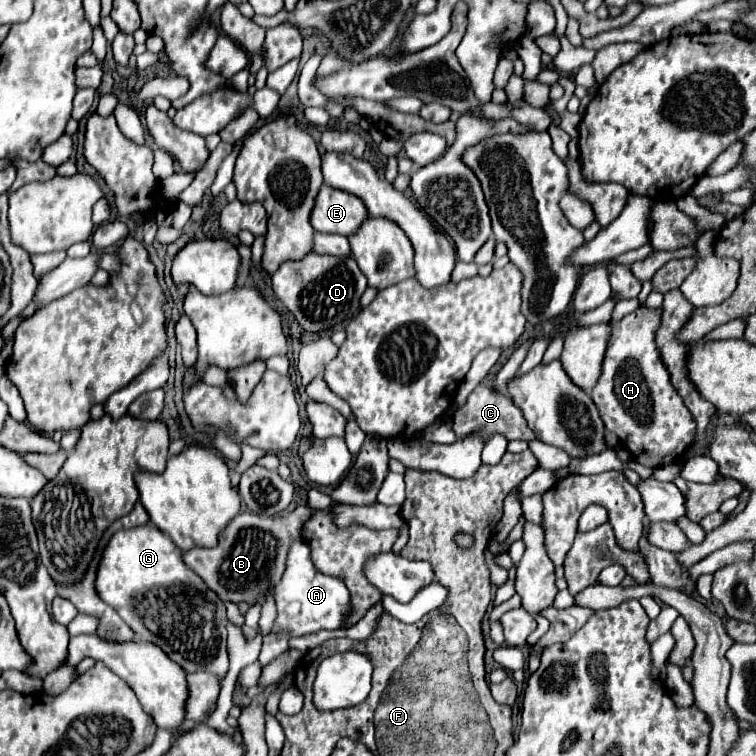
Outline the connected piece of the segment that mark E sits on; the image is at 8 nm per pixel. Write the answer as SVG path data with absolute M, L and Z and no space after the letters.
M323 184L311 210L311 226L315 226L317 232L349 236L367 216L367 208L361 198Z

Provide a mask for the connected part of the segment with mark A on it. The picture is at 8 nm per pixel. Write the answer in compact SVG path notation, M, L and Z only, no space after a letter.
M293 540L287 554L285 572L275 586L275 604L277 604L277 618L273 622L273 628L267 636L281 636L283 632L289 632L291 638L307 636L319 630L337 630L343 626L343 620L349 612L349 590L343 584L343 580L321 574L313 568L309 550L303 542Z

